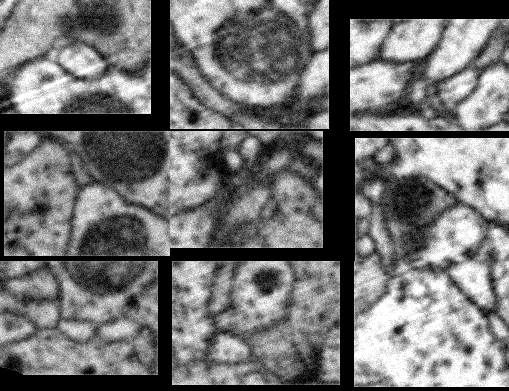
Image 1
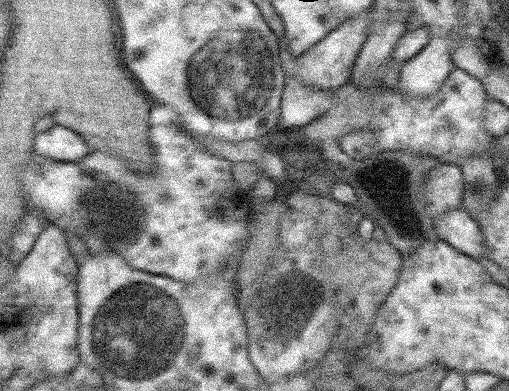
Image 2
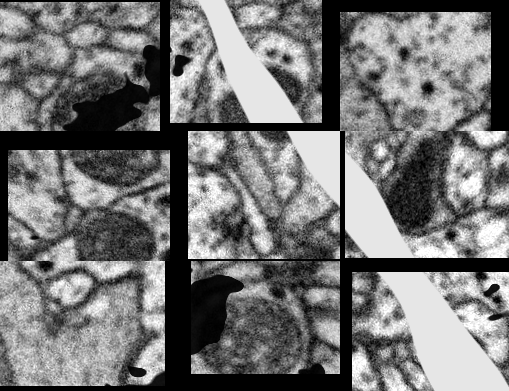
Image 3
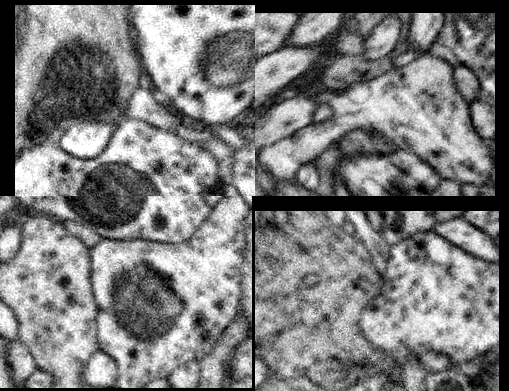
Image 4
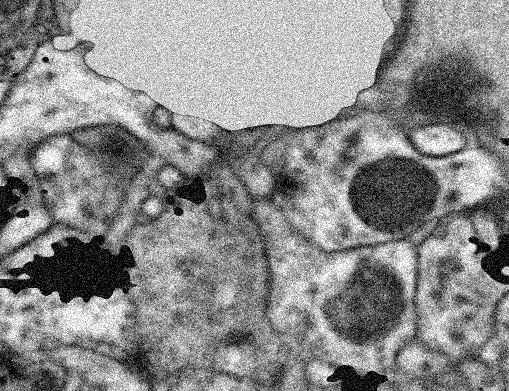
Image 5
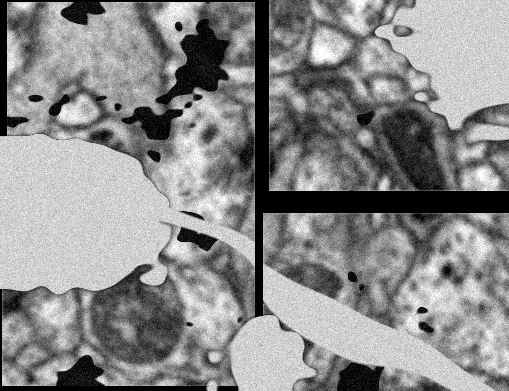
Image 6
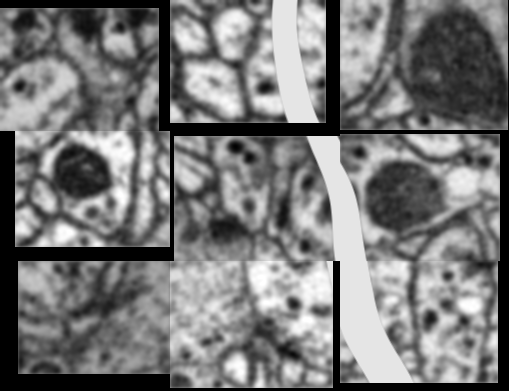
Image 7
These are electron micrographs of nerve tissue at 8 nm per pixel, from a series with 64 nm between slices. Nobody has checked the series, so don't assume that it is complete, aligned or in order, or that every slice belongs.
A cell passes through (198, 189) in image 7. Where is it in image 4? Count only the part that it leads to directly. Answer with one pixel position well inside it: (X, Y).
(417, 105)

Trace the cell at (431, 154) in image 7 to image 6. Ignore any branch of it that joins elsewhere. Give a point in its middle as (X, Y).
(79, 109)

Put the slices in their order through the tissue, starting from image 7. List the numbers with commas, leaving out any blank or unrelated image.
7, 4, 5, 1, 3, 2, 6

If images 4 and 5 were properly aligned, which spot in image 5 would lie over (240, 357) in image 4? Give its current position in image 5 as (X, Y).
(260, 363)

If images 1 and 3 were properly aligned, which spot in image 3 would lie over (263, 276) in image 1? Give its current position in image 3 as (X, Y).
(238, 116)

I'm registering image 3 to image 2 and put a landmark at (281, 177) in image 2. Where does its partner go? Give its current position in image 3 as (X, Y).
(282, 251)

